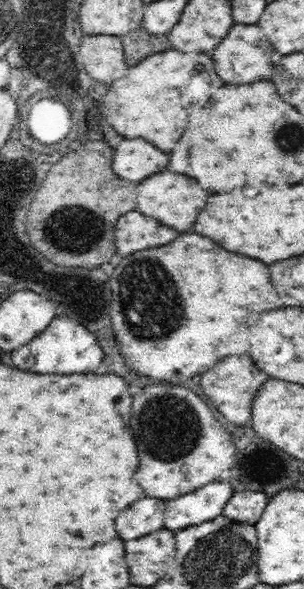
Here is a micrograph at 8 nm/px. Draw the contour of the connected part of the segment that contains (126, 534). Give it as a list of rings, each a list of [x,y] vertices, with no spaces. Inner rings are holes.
[[[141,498],[123,510],[117,520],[117,534],[125,541],[133,541],[139,536],[151,534],[163,528],[165,502],[159,498]]]

